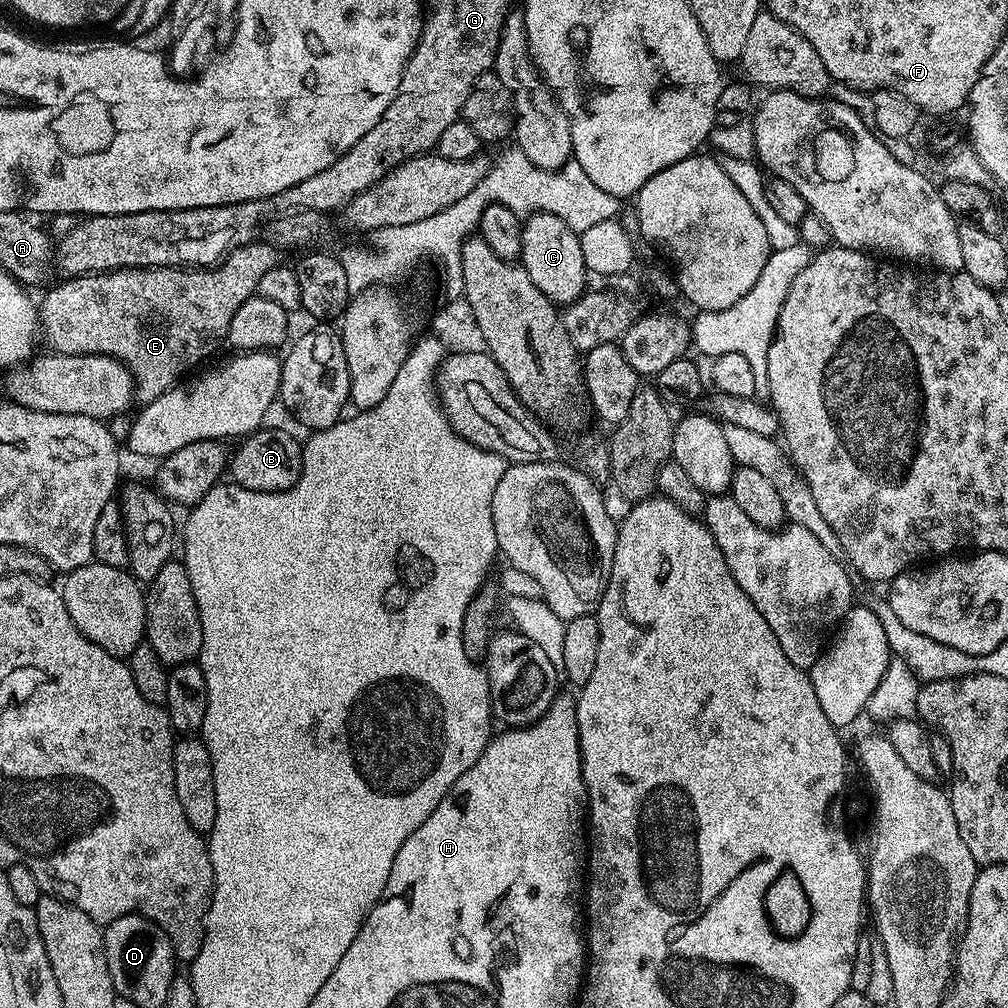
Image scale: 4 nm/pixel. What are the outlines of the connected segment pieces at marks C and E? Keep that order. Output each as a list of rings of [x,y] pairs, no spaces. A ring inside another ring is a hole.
[[[533,212],[522,224],[522,250],[519,263],[530,274],[530,282],[546,294],[546,298],[557,306],[567,306],[580,299],[586,291],[584,276],[586,269],[582,258],[580,237],[570,230],[562,218],[549,212]]]
[[[253,242],[251,244],[243,244],[241,248],[233,248],[227,256],[223,257],[222,262],[215,266],[177,266],[175,268],[119,268],[116,272],[106,272],[103,274],[81,274],[71,278],[64,278],[61,284],[53,283],[47,289],[48,293],[41,299],[38,304],[38,324],[42,329],[42,336],[48,339],[48,344],[53,353],[61,356],[85,356],[86,354],[98,354],[99,356],[112,356],[122,363],[132,373],[134,381],[134,396],[141,405],[154,402],[154,398],[158,398],[162,394],[166,394],[166,390],[170,390],[174,385],[181,383],[182,378],[187,377],[193,371],[199,360],[204,360],[216,347],[221,343],[225,343],[228,331],[230,330],[230,318],[234,318],[234,310],[238,310],[238,306],[242,306],[242,302],[246,302],[250,297],[256,295],[256,287],[258,282],[262,280],[262,274],[266,274],[266,270],[277,267],[278,260],[277,249],[273,248],[267,242]]]

